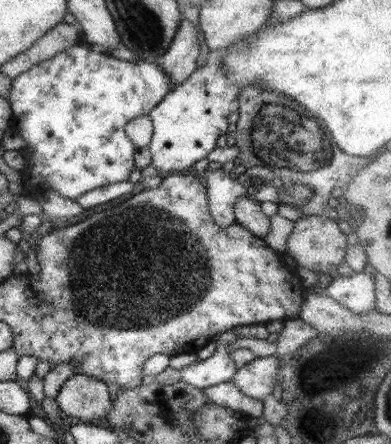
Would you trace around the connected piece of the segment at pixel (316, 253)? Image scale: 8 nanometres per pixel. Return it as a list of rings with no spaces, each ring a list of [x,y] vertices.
[[[305,216],[294,221],[294,227],[288,236],[284,251],[289,253],[297,267],[309,269],[313,273],[325,273],[332,277],[339,277],[334,270],[341,261],[344,261],[346,249],[346,235],[339,231],[336,220],[321,216]]]

